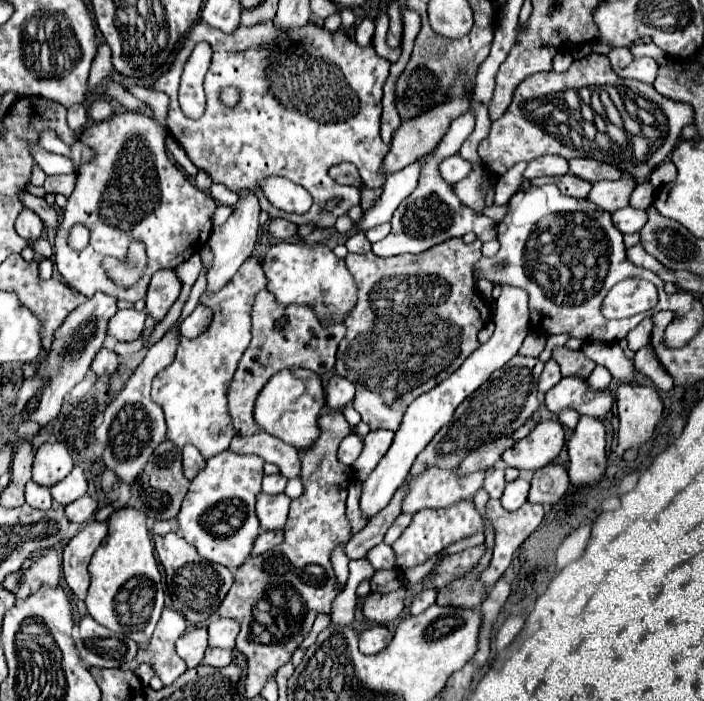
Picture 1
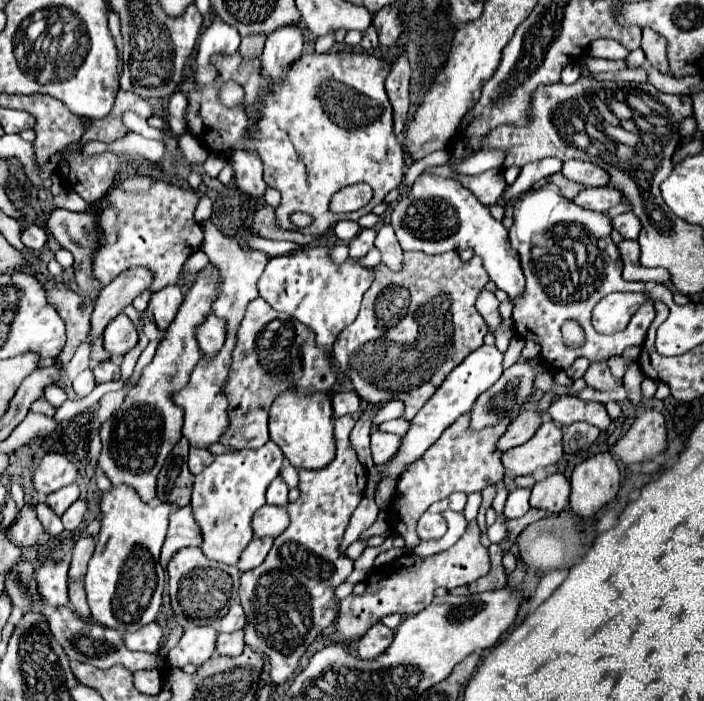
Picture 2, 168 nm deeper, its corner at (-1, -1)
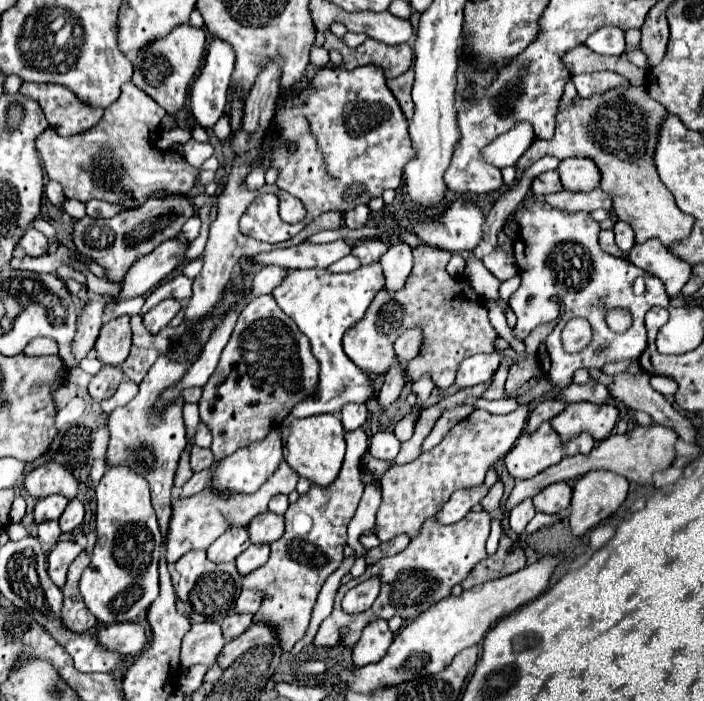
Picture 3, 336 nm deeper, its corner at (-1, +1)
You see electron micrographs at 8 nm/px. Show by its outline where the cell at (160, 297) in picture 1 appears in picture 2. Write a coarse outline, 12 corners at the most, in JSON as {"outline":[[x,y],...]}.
{"outline":[[167,286],[151,296],[147,318],[159,330],[175,320],[183,292]]}

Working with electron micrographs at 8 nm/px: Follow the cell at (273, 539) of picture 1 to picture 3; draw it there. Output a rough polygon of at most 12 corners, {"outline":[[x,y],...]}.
{"outline":[[251,544],[237,558],[241,576],[263,566],[269,558],[267,544]]}

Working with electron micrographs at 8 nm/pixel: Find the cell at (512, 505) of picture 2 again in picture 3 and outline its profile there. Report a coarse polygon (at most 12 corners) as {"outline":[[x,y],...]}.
{"outline":[[531,498],[511,510],[511,528],[523,534],[535,516]]}

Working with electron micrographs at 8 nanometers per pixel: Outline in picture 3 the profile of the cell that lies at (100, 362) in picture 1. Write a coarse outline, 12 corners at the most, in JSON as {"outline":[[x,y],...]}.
{"outline":[[103,366],[89,382],[93,400],[109,398],[123,382],[117,366]]}

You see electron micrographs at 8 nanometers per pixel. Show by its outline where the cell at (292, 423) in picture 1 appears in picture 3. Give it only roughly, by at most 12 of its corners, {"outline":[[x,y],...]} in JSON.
{"outline":[[337,416],[289,424],[285,462],[327,486],[345,456]]}

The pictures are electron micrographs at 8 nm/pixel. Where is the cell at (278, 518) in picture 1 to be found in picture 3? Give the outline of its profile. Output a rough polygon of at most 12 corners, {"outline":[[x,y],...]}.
{"outline":[[273,512],[255,516],[253,544],[271,544],[283,536],[285,518]]}

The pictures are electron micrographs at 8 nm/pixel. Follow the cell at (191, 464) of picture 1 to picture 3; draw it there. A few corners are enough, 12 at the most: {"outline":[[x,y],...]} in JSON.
{"outline":[[191,448],[193,472],[209,468],[215,458],[211,450]]}

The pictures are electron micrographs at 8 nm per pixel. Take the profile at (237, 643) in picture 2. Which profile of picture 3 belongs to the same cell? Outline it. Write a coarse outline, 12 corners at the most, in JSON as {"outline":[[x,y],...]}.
{"outline":[[229,614],[221,622],[225,640],[241,636],[253,616]]}

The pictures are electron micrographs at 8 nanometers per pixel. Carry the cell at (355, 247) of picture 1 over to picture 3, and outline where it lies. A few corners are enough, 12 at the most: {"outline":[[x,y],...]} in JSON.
{"outline":[[377,238],[355,242],[351,254],[361,264],[377,262],[385,242]]}

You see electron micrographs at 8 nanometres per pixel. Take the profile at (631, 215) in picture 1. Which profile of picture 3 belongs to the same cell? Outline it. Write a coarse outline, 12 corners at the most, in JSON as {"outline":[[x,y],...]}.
{"outline":[[617,220],[613,232],[621,250],[633,248],[635,236],[627,222]]}

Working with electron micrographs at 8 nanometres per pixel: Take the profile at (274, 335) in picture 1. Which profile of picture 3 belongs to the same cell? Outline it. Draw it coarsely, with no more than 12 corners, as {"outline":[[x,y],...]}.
{"outline":[[271,294],[203,386],[215,460],[315,394],[309,338]]}

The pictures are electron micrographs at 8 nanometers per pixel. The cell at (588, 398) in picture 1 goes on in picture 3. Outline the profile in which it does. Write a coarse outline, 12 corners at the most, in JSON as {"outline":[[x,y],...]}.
{"outline":[[567,404],[551,426],[563,442],[603,440],[619,412],[611,404]]}

